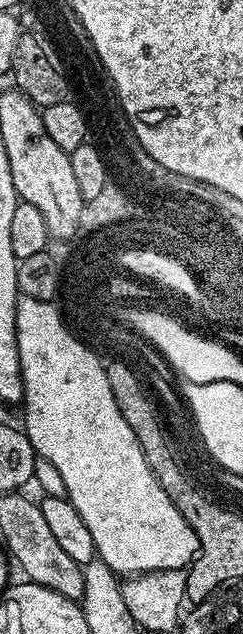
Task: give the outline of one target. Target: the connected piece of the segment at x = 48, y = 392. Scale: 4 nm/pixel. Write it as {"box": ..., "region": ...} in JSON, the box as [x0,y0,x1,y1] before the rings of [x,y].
{"box":[16,296,199,575],"region":[[[19,296],[16,303],[16,347],[18,348],[20,371],[22,372],[21,404],[26,405],[24,430],[31,441],[34,452],[39,458],[52,463],[53,467],[60,471],[60,476],[64,479],[66,496],[70,498],[71,503],[76,507],[76,511],[80,511],[80,519],[84,519],[88,531],[92,531],[97,558],[106,563],[112,572],[117,575],[137,575],[139,573],[151,573],[152,571],[164,571],[165,569],[186,569],[199,554],[196,531],[192,531],[192,527],[186,522],[184,515],[180,515],[180,511],[174,506],[172,499],[156,479],[152,467],[144,459],[144,451],[140,447],[136,435],[132,435],[132,427],[128,427],[124,415],[120,415],[120,407],[116,407],[116,399],[112,399],[112,387],[108,387],[108,383],[104,379],[100,379],[98,364],[92,363],[92,359],[88,358],[86,352],[78,349],[78,345],[74,345],[74,341],[70,341],[70,337],[66,337],[66,329],[62,329],[61,326],[57,325],[57,319],[58,317],[54,317],[48,307],[43,306],[40,299]]]}

